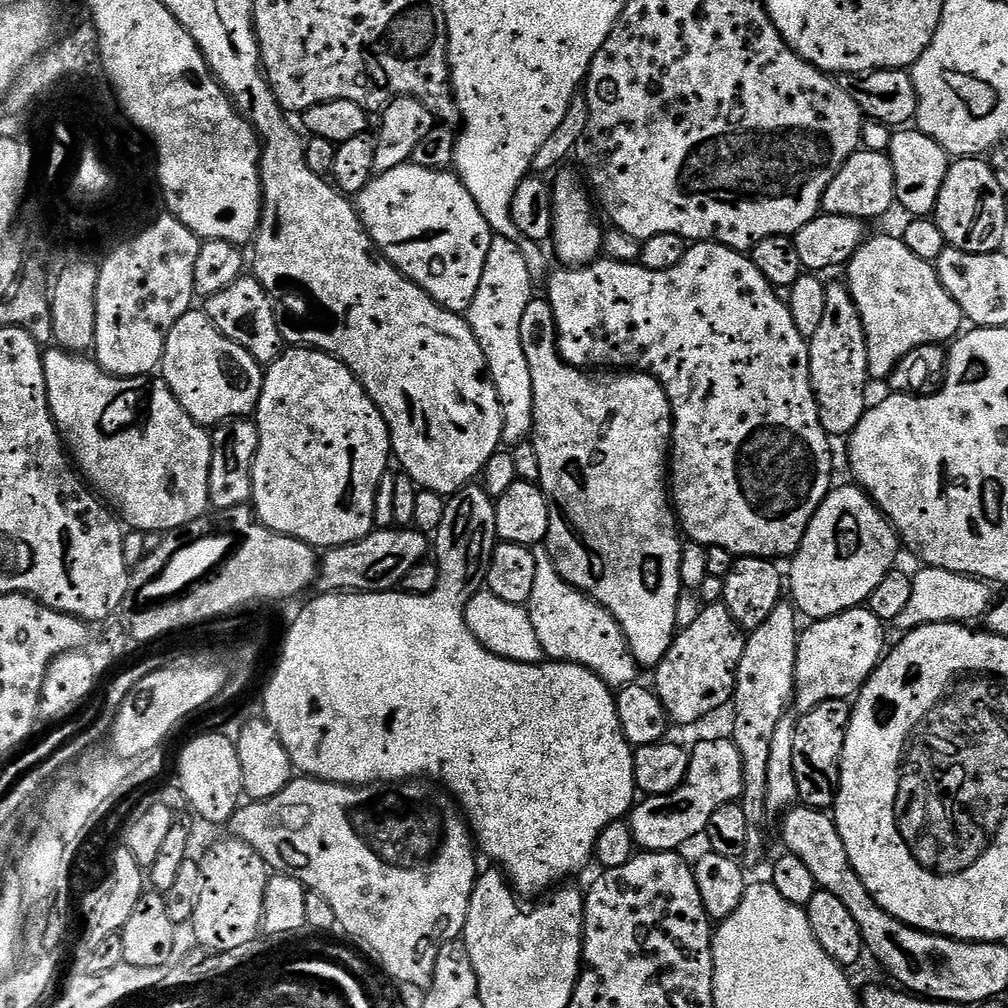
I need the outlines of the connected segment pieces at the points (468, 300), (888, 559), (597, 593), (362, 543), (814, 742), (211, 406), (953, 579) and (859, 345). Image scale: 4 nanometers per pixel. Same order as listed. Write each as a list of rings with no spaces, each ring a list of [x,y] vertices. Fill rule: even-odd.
[[[411,162],[394,166],[394,170],[373,175],[372,181],[355,197],[354,203],[364,229],[386,260],[402,275],[410,278],[410,282],[426,290],[426,294],[430,294],[430,298],[434,298],[434,302],[443,308],[449,308],[451,312],[467,313],[474,302],[474,294],[478,294],[478,282],[482,282],[486,253],[490,250],[494,233],[486,218],[482,218],[478,202],[470,198],[470,190],[466,190],[455,171],[439,172]]]
[[[855,483],[844,488],[832,488],[828,497],[818,506],[814,518],[810,518],[806,534],[791,557],[792,572],[786,579],[790,589],[791,603],[801,617],[808,616],[809,621],[825,620],[837,616],[851,608],[859,608],[874,594],[874,586],[886,578],[888,572],[897,567],[896,555],[902,552],[902,541],[896,529],[884,519],[876,503],[867,492]]]
[[[533,298],[530,306],[526,306],[522,314],[522,350],[526,350],[526,362],[530,362],[530,378],[534,382],[534,422],[530,442],[538,454],[540,467],[539,485],[544,490],[550,503],[548,505],[548,538],[546,547],[552,565],[558,570],[563,580],[572,584],[581,592],[591,596],[615,618],[623,630],[628,643],[628,651],[636,659],[641,669],[655,669],[656,665],[666,658],[666,650],[670,650],[672,640],[678,631],[676,611],[682,595],[680,582],[680,550],[682,532],[678,527],[678,517],[670,503],[670,492],[666,487],[666,477],[670,472],[670,445],[672,442],[672,404],[666,398],[666,390],[653,376],[631,370],[612,370],[601,374],[596,370],[576,368],[560,357],[556,323],[552,307],[547,299]]]
[[[396,526],[373,530],[366,538],[362,538],[358,542],[340,544],[337,548],[327,549],[318,560],[318,575],[315,587],[320,588],[319,591],[324,594],[329,592],[393,591],[401,583],[403,576],[429,555],[428,548],[430,552],[429,537],[423,532],[417,532],[415,527],[412,526],[405,527],[403,530]]]
[[[831,700],[814,706],[796,720],[794,730],[794,779],[798,781],[799,803],[806,808],[828,810],[836,803],[840,789],[840,763],[846,746],[852,704],[848,700]]]
[[[193,310],[182,314],[170,330],[164,347],[162,378],[170,386],[174,398],[182,402],[182,410],[194,418],[194,422],[205,426],[224,424],[228,420],[239,420],[253,415],[260,401],[264,385],[265,369],[242,346],[238,346],[226,334],[222,334],[210,322],[202,310]]]
[[[924,566],[919,570],[920,573],[912,576],[908,603],[894,622],[895,627],[900,627],[901,633],[912,632],[915,628],[927,624],[964,624],[976,622],[972,620],[978,619],[979,616],[980,619],[987,617],[988,610],[994,603],[994,595],[992,596],[991,592],[993,589],[985,581],[941,568]]]
[[[847,283],[827,285],[826,314],[822,317],[822,326],[818,326],[818,334],[810,337],[808,353],[812,392],[816,395],[824,431],[832,438],[847,438],[865,414],[864,391],[870,385],[868,343],[864,337],[858,306],[848,293]]]

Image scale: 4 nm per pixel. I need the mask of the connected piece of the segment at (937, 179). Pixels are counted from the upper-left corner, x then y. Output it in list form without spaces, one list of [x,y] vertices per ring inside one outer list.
[[[896,130],[891,133],[892,141],[886,145],[890,162],[894,166],[894,186],[896,187],[896,204],[904,207],[909,217],[928,218],[935,213],[938,194],[942,182],[946,182],[950,157],[948,151],[934,138],[919,130]]]

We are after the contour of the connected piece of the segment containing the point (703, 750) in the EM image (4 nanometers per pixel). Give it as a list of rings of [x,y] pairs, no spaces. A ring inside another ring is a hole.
[[[731,739],[700,741],[690,749],[688,773],[674,791],[665,796],[641,799],[630,813],[637,849],[645,852],[675,852],[695,836],[703,837],[718,806],[735,804],[744,793],[744,767],[738,746]]]

